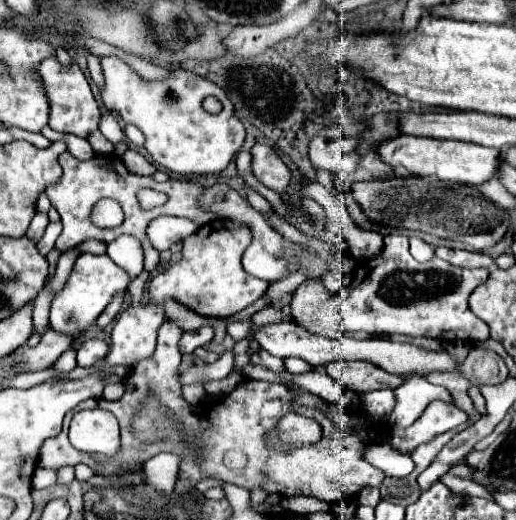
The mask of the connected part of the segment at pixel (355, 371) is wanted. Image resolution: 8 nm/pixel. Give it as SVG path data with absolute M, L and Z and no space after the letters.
M333 361L323 367L335 381L339 381L345 389L353 393L367 393L375 389L393 389L403 383L401 375L391 375L387 371L379 371L373 363L347 363L347 361Z

